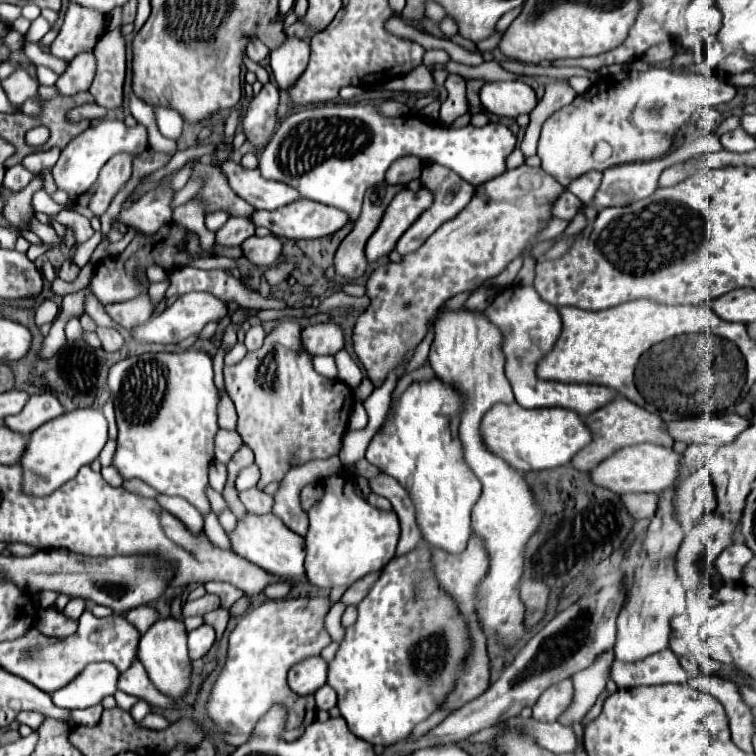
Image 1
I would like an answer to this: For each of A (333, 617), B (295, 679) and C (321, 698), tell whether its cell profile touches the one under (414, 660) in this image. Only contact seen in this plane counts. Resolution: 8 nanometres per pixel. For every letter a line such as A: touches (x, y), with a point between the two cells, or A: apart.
A: touches (344, 635)
B: touches (327, 673)
C: touches (335, 692)

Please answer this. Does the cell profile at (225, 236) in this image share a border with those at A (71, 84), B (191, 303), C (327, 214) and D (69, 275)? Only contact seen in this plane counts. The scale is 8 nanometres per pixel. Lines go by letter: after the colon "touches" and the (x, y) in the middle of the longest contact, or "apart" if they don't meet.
A: apart
B: apart
C: touches (252, 223)
D: apart

